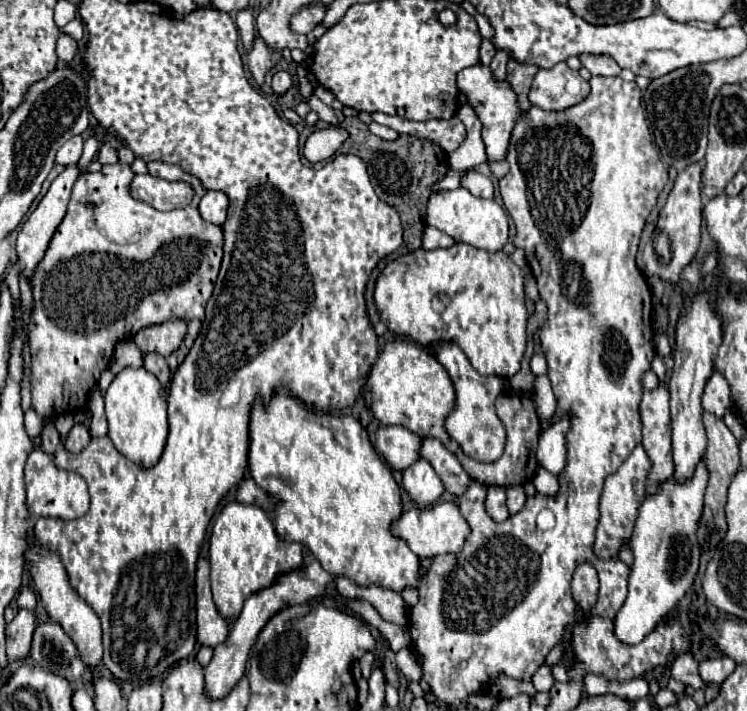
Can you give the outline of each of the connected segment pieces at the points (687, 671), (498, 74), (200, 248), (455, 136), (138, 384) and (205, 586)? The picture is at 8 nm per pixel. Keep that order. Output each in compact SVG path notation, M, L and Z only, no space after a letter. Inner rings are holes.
M683 654L683 656L679 656L679 658L673 660L671 676L673 676L677 682L681 682L681 684L693 686L695 690L699 690L699 688L705 686L705 682L701 680L697 666L699 666L699 664L693 660L691 654Z
M499 50L499 52L493 56L493 60L491 60L491 64L489 64L489 68L493 70L493 78L501 78L501 80L505 80L507 60L509 60L509 56L507 56L507 52L503 52L503 50Z
M149 162L149 174L165 178L169 182L189 182L195 196L189 206L169 212L159 212L147 202L133 200L129 194L129 184L133 172L129 164L103 166L99 172L85 172L77 178L67 214L59 228L55 230L45 258L37 264L31 278L33 288L33 318L29 324L29 344L31 344L31 408L41 418L75 414L85 408L89 390L97 384L99 374L109 366L113 348L119 340L129 340L139 328L161 324L167 320L183 318L203 318L205 304L213 292L213 284L219 274L219 264L223 256L223 232L221 226L209 224L201 218L197 204L205 194L201 182L185 174L179 166ZM85 202L93 202L95 208L89 210Z
M375 112L371 116L377 124L385 124L399 134L433 140L447 154L455 152L459 148L459 144L465 140L465 126L455 116L449 120L425 120L425 122L411 122L403 116L389 116L389 114L381 114L381 112Z
M127 366L113 378L105 392L105 416L109 424L107 436L123 456L143 468L153 466L161 458L169 434L167 392L149 370Z
M199 558L197 578L195 578L195 594L197 594L197 642L209 648L223 644L227 640L229 628L225 618L217 612L211 598L209 584L209 562Z

